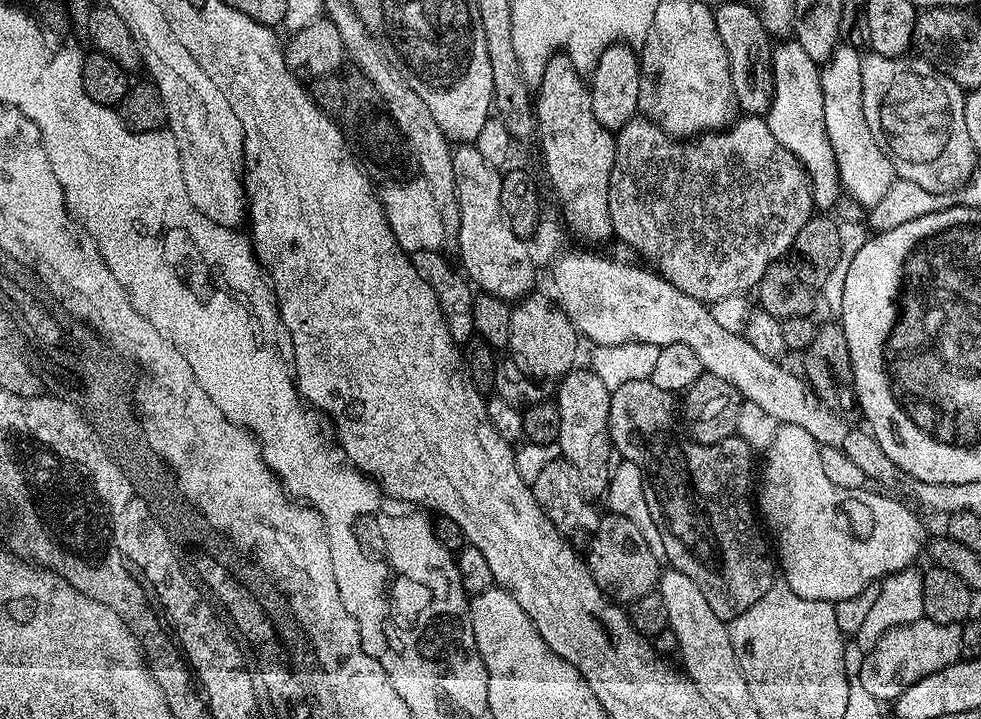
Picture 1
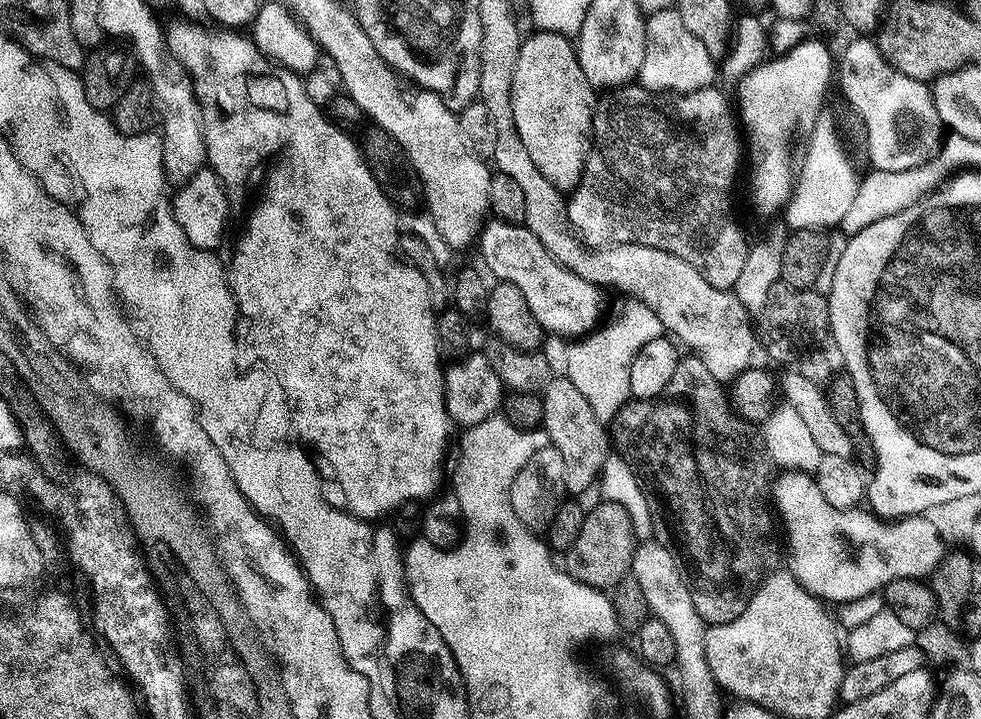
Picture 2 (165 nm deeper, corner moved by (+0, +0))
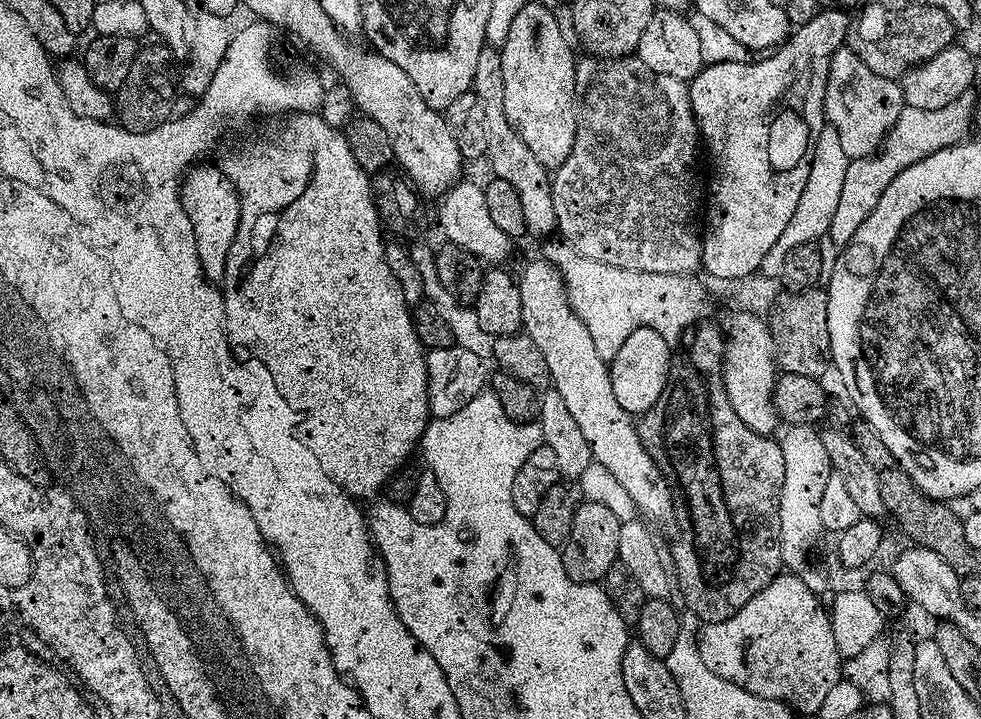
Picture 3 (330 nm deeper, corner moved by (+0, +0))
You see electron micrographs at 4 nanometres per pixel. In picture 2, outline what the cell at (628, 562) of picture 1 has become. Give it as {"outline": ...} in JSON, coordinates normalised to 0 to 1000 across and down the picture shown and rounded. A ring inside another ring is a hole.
{"outline":[[[612,698],[609,707],[598,708],[589,748],[585,748],[585,754],[577,764],[577,794],[579,800],[601,814],[602,818],[627,819],[628,814],[643,797],[644,777],[649,761],[650,747],[646,743],[642,715],[638,715],[634,704]]]}

